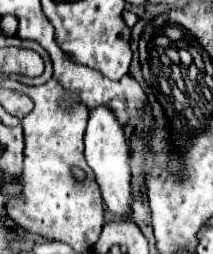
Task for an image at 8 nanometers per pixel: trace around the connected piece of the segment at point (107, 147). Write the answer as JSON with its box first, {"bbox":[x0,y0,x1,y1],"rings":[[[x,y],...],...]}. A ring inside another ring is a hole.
{"bbox":[84,104,132,218],"rings":[[[102,104],[102,106],[96,106],[90,110],[84,144],[86,144],[86,162],[96,174],[96,182],[100,186],[106,208],[116,216],[130,218],[128,212],[130,212],[130,200],[132,200],[132,196],[130,196],[132,174],[130,174],[130,166],[128,166],[128,146],[124,140],[124,132],[122,132],[114,112],[108,106]]]}

